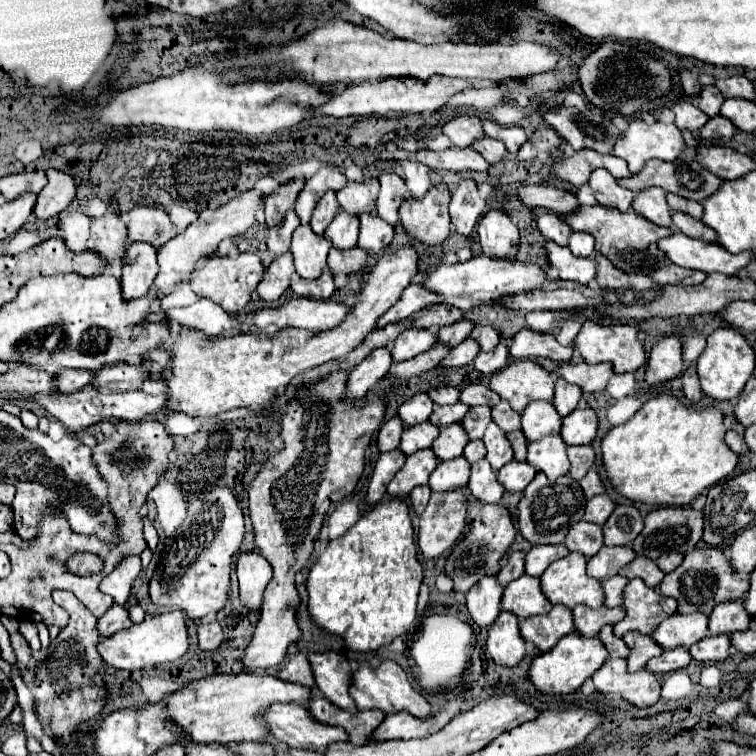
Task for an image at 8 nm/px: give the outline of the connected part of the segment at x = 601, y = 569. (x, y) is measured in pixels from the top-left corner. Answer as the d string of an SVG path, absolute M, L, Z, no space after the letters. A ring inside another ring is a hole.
M604 546L600 548L600 552L592 558L588 558L588 564L586 564L586 574L596 578L596 580L606 580L610 576L616 576L618 570L622 566L626 566L628 562L632 562L636 556L634 556L634 550L632 548L618 548L618 546Z

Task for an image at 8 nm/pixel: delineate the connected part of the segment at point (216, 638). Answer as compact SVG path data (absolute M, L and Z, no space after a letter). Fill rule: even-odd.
M202 622L198 626L198 646L200 650L216 650L222 642L222 628L218 622Z

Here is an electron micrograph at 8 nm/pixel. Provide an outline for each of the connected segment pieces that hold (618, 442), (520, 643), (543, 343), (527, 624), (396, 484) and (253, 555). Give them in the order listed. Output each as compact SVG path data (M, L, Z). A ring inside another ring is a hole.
M670 394L650 398L628 422L602 438L602 464L616 492L632 502L688 506L706 488L726 480L738 456L724 444L726 426L718 408L686 408Z
M500 612L496 622L488 628L486 648L492 660L500 666L512 668L524 656L524 640L518 636L518 618L510 612Z
M524 328L512 338L512 344L508 346L508 354L516 360L542 356L556 362L568 362L572 356L572 348L560 346L552 334L540 334Z
M554 606L546 616L530 616L520 620L520 636L532 642L540 652L548 652L560 638L574 632L574 618L566 606Z
M426 448L422 452L414 452L412 456L406 458L404 466L398 470L394 480L388 484L388 490L386 490L388 496L404 498L412 492L412 488L428 484L428 476L436 468L436 464L438 464L438 458L434 456L434 452L430 448Z
M240 552L236 560L240 598L248 608L260 608L262 594L272 580L272 568L260 552Z

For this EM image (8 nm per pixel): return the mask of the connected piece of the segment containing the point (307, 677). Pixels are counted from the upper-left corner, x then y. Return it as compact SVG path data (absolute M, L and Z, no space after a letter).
M296 652L280 670L280 678L286 682L294 682L294 684L302 684L310 690L316 688L314 684L314 674L312 674L312 666L308 662L308 656L304 656L302 652Z

